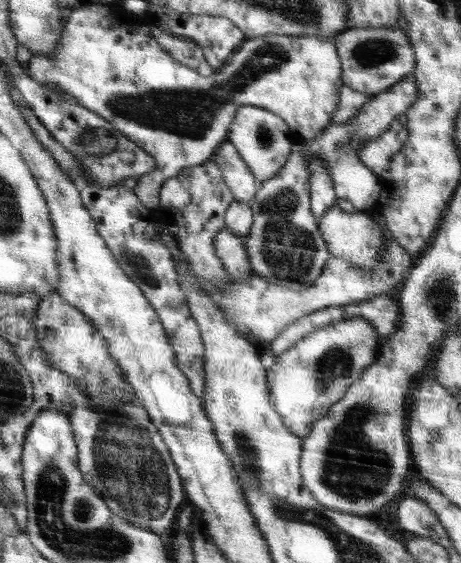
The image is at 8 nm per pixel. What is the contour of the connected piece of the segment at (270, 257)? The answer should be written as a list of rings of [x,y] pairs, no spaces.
[[[412,74],[407,75],[395,87],[374,95],[350,123],[328,124],[328,128],[324,128],[324,132],[315,139],[299,139],[286,166],[278,175],[264,180],[249,202],[254,210],[254,223],[250,235],[243,241],[256,276],[292,289],[310,288],[315,283],[326,270],[324,266],[332,256],[326,248],[327,244],[324,244],[323,234],[320,233],[319,218],[311,211],[309,202],[311,160],[317,158],[330,168],[334,193],[338,199],[350,201],[358,211],[374,209],[382,194],[382,181],[378,174],[363,164],[360,153],[372,139],[380,138],[400,115],[406,113],[419,100],[419,96],[418,81]]]

